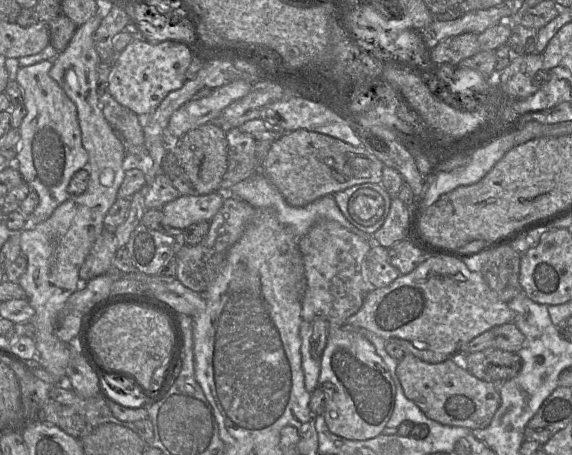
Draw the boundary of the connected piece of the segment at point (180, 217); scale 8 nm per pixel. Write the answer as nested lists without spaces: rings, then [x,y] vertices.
[[[222,192],[181,195],[161,208],[164,222],[178,229],[185,229],[202,221],[210,222],[222,208],[224,200],[225,193]]]

